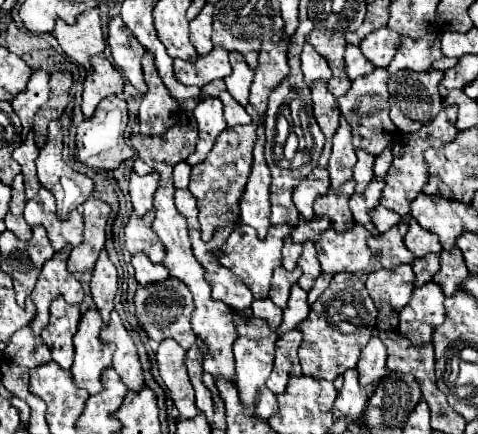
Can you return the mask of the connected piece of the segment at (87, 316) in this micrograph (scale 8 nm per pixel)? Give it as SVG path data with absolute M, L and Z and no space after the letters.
M90 309L82 315L80 327L74 335L76 357L70 367L72 381L76 387L86 389L90 395L102 391L102 371L112 365L114 345L100 343L98 335L102 329L102 319L96 309Z

